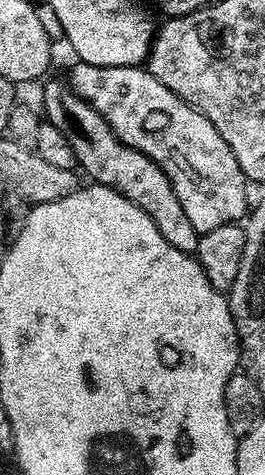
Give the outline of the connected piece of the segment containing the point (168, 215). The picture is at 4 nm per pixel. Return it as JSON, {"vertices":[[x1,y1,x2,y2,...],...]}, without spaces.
{"vertices":[[67,81,47,82,43,83,43,113,46,121,54,124,54,128,58,128,58,132,62,132,62,136,70,140,77,167,81,171,84,169,92,177,89,179,93,183,111,186,113,190,126,196,126,200,142,208,142,212,146,212,146,216,154,220,154,228,158,228,158,232,162,232,162,236,166,236,167,242,174,244,178,252,195,255,201,234,194,228,194,224,190,224,190,216,186,216,166,172,162,172,162,168,158,168,158,164,154,164,150,156,118,140,110,124,106,124,106,120,86,99,75,94]]}

